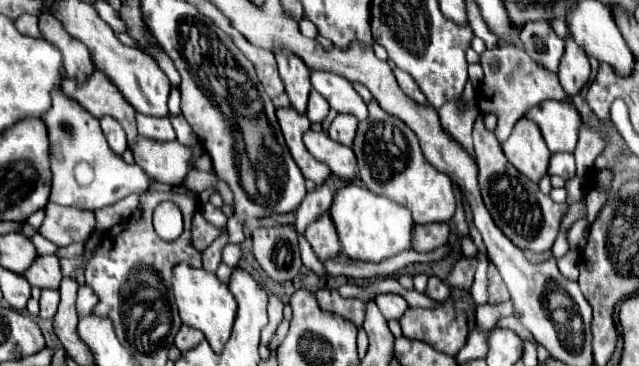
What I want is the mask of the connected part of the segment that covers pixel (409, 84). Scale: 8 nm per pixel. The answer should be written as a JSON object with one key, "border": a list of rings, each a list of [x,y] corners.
{"border":[[[394,68],[394,76],[396,76],[396,80],[398,80],[398,84],[400,84],[400,88],[402,88],[402,92],[406,96],[410,96],[412,100],[416,100],[418,104],[426,104],[426,96],[422,96],[422,90],[416,86],[416,82],[406,72]]]}

